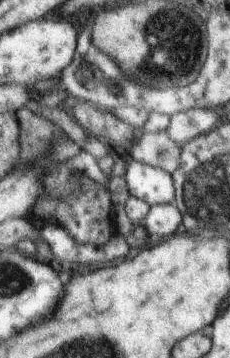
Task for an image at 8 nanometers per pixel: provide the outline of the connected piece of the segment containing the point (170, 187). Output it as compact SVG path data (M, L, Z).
M130 158L126 179L130 193L148 200L152 206L176 204L176 179L169 171Z

